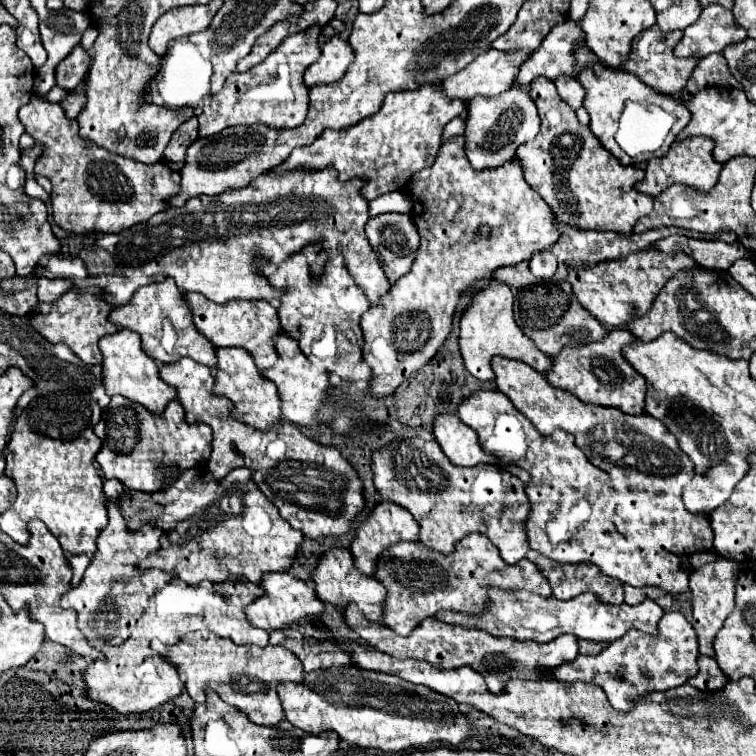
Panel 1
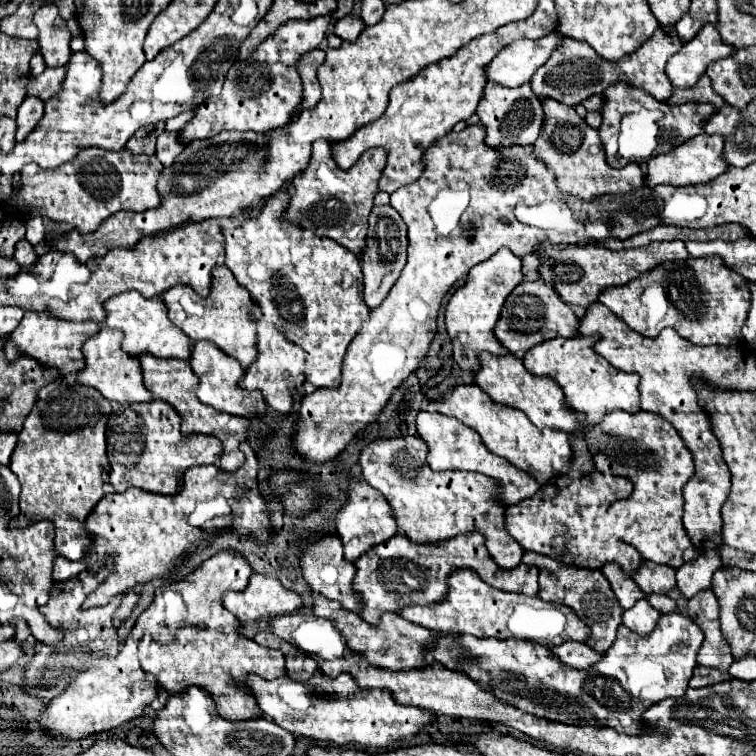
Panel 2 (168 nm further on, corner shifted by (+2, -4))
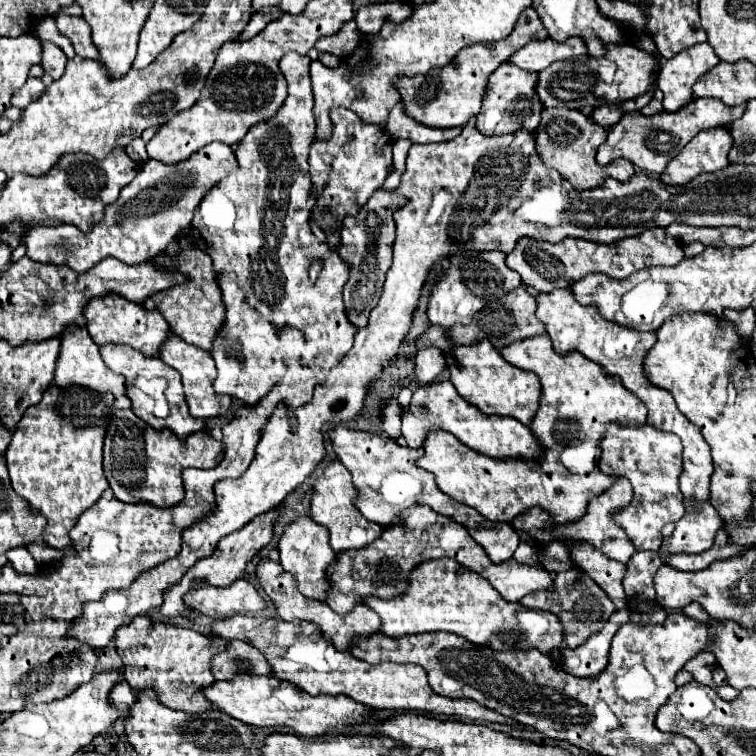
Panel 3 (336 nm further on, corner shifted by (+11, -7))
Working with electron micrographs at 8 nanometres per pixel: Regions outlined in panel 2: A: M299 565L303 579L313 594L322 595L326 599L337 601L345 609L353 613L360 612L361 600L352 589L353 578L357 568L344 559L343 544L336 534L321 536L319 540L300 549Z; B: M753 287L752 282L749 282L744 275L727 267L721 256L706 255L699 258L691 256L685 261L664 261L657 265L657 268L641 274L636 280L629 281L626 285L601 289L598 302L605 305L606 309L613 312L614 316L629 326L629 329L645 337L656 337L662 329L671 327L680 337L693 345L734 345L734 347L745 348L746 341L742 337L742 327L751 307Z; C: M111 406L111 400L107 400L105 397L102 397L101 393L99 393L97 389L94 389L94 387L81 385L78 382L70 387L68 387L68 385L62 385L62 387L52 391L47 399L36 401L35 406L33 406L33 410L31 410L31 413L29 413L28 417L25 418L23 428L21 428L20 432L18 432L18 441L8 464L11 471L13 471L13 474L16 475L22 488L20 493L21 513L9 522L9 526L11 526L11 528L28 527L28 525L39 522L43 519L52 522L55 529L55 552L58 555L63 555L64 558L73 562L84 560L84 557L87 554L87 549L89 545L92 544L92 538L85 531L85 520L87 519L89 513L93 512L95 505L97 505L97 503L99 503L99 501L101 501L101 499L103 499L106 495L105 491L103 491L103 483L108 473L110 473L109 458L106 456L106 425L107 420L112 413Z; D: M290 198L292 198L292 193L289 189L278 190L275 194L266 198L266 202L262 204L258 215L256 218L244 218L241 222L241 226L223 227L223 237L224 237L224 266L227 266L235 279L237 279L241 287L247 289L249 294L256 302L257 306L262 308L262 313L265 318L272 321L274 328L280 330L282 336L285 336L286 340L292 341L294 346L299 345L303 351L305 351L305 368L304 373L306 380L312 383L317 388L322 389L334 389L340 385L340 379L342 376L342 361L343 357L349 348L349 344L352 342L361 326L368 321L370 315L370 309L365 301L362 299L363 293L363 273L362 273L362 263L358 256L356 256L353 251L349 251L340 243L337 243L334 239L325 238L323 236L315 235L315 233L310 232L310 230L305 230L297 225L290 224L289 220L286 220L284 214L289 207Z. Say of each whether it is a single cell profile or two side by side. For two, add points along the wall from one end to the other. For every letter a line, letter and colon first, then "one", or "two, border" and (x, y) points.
A: one
B: one
C: one
D: one

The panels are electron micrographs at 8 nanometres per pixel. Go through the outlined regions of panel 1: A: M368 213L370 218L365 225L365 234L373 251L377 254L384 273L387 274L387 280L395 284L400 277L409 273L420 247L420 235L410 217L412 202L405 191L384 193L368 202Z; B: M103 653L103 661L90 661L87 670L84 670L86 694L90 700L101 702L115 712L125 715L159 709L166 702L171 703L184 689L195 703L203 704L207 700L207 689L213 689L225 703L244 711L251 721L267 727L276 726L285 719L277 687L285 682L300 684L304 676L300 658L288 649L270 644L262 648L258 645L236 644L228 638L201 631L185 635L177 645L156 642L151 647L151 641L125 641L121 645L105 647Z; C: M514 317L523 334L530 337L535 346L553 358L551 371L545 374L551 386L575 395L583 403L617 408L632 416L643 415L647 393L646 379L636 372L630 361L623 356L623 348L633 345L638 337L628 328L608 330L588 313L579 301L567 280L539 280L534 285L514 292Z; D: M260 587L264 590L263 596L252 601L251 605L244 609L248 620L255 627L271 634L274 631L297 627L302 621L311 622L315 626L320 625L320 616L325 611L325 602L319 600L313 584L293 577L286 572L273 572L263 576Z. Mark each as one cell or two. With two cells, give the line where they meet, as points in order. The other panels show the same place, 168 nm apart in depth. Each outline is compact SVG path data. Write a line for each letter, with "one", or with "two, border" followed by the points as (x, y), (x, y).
A: two, border (409, 215), (401, 212), (384, 212), (370, 218)
B: two, border (153, 645), (165, 659), (175, 666), (184, 688)
C: two, border (608, 330), (606, 336), (601, 340), (584, 345), (565, 346), (552, 357)
D: one

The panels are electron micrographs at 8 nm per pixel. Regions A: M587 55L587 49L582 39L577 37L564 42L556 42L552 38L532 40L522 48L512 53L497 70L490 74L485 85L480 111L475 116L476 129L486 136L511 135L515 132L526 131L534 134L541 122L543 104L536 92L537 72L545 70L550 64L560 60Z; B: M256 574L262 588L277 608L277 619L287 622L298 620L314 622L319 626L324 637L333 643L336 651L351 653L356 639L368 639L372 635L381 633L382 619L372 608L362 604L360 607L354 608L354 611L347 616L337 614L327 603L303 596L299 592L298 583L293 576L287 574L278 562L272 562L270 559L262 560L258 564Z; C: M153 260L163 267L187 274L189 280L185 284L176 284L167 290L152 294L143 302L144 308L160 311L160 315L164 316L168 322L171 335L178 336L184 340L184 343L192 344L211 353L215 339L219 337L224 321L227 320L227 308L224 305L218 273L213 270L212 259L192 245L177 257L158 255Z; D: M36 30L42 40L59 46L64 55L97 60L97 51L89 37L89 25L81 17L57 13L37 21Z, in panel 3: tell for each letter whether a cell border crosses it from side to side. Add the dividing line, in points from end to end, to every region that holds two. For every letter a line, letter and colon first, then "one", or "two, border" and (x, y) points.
A: two, border (507, 63), (522, 69), (536, 73)
B: one
C: one
D: two, border (54, 16), (56, 28), (70, 42), (76, 55)

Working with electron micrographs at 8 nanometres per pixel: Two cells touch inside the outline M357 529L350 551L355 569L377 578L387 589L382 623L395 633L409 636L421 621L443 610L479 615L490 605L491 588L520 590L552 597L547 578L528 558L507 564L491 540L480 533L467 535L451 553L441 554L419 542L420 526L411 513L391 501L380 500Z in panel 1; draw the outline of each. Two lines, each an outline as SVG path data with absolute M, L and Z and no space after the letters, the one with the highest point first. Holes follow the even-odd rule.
M380 500L375 509L367 515L366 520L357 529L350 551L353 556L355 569L362 575L376 578L377 567L383 551L400 541L419 542L420 526L411 513L391 501Z
M480 533L467 535L451 553L441 554L421 542L400 541L383 551L376 578L387 589L382 623L395 633L409 636L421 621L436 618L443 610L479 615L490 605L491 588L520 590L552 597L547 578L528 558L507 564L491 540Z

